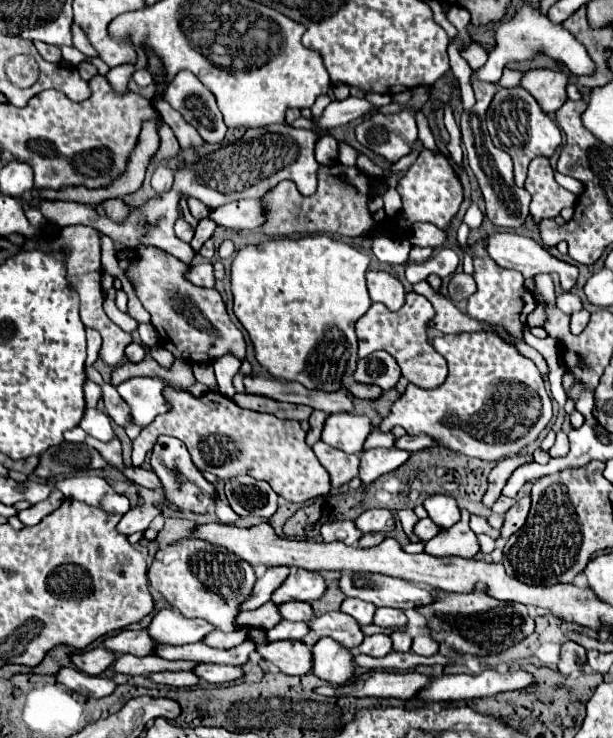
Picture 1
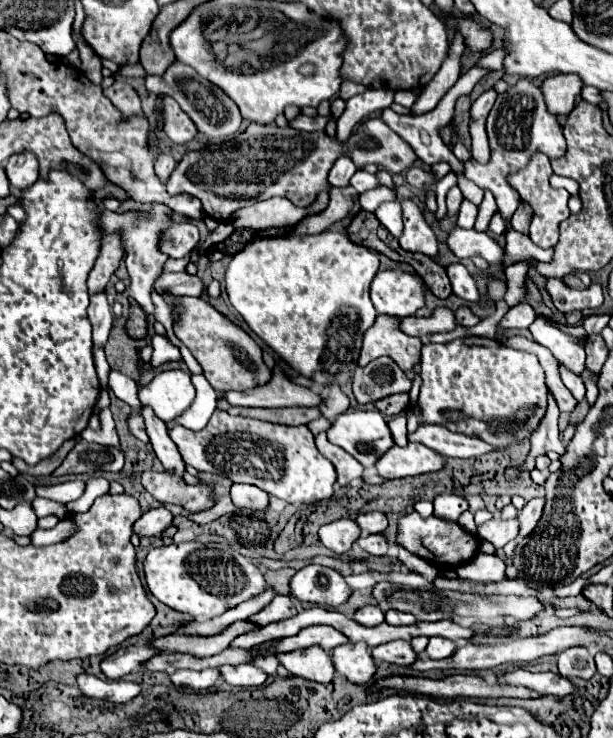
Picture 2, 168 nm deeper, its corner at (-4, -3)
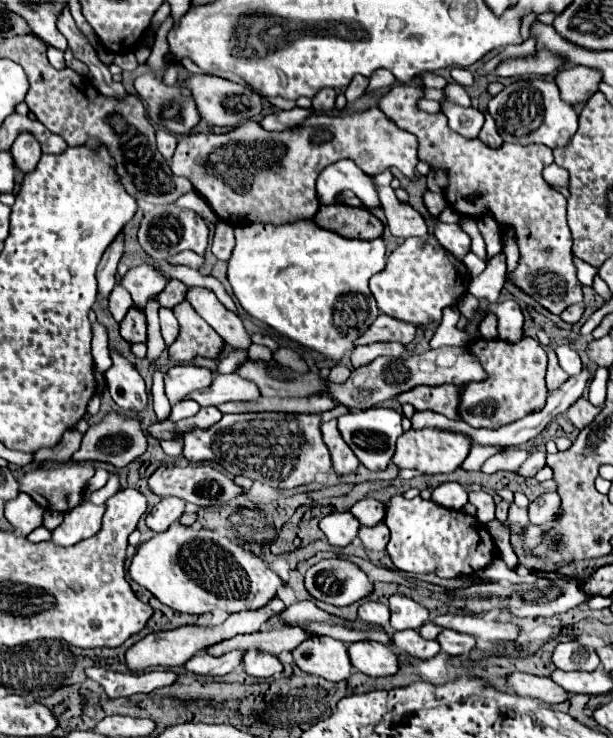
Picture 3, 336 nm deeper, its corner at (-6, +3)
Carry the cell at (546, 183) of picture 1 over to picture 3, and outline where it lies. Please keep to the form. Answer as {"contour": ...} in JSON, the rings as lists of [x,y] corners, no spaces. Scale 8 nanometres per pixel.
{"contour":[[[397,84],[379,100],[377,106],[397,128],[417,136],[419,160],[427,162],[431,170],[443,170],[447,174],[449,184],[445,188],[445,200],[455,212],[459,212],[461,216],[469,216],[469,218],[483,218],[491,214],[501,230],[505,228],[513,230],[521,258],[517,262],[517,268],[507,274],[507,282],[515,284],[519,290],[529,294],[551,314],[561,314],[567,306],[581,302],[583,292],[581,292],[581,282],[577,280],[577,268],[573,264],[573,252],[571,252],[573,238],[571,238],[571,232],[567,226],[567,214],[565,214],[567,200],[565,196],[549,188],[549,184],[541,176],[541,170],[553,162],[551,148],[541,146],[541,144],[529,144],[529,146],[503,144],[501,148],[495,150],[483,144],[481,140],[467,140],[447,126],[447,118],[443,112],[427,114],[417,108],[417,102],[423,98],[423,94],[425,94],[423,86]]]}

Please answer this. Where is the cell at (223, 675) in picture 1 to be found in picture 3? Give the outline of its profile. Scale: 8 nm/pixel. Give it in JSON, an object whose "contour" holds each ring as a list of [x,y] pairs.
{"contour":[[[249,650],[243,658],[243,664],[245,664],[247,674],[257,676],[257,678],[269,678],[283,670],[277,656],[269,654],[269,652],[257,652],[257,650]]]}

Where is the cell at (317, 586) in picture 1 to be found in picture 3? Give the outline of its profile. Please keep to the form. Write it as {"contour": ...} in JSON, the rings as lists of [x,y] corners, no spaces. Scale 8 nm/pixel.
{"contour":[[[343,558],[321,560],[305,572],[307,592],[333,606],[349,606],[373,592],[373,582],[353,562]]]}

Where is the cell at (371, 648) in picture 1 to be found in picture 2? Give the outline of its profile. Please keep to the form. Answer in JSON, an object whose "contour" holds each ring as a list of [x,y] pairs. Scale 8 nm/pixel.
{"contour":[[[395,640],[395,642],[387,642],[387,644],[381,644],[381,646],[375,646],[371,648],[371,654],[375,660],[385,660],[389,664],[413,664],[417,654],[413,652],[411,644],[405,642],[405,640]]]}

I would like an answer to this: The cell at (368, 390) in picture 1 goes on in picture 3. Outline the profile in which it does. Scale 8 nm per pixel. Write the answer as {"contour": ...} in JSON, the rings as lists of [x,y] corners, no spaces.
{"contour":[[[443,384],[443,386],[417,386],[397,398],[401,404],[409,402],[415,410],[433,410],[451,420],[453,418],[459,420],[457,416],[459,396],[461,396],[461,386]]]}

